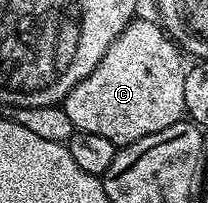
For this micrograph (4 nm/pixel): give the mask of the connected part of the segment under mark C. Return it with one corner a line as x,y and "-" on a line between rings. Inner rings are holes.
139,20
128,23
125,31
113,39
97,67
61,102
78,132
102,135
116,147
165,131
165,127
184,120
187,112
184,54
167,36
162,24

